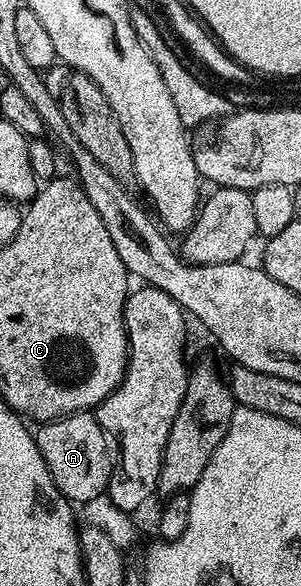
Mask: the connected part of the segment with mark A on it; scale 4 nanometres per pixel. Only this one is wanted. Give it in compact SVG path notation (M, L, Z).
M79 411L75 415L55 419L52 423L40 423L33 434L57 489L61 489L63 496L72 504L88 503L93 501L93 497L106 492L107 483L111 480L113 451L109 446L109 436L101 429L91 411Z

